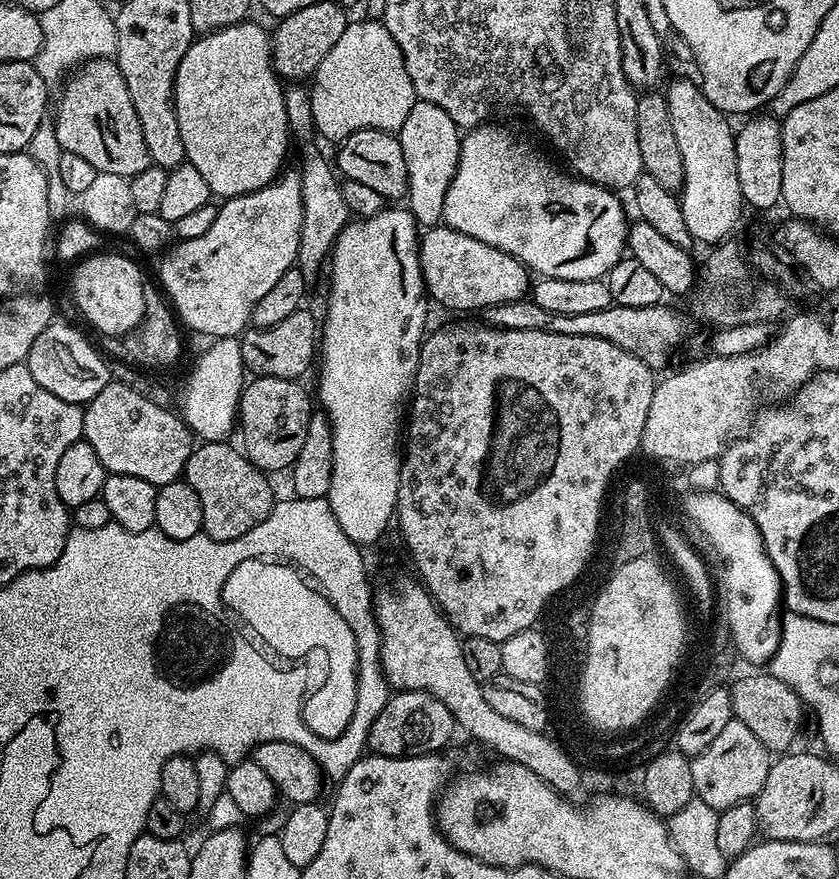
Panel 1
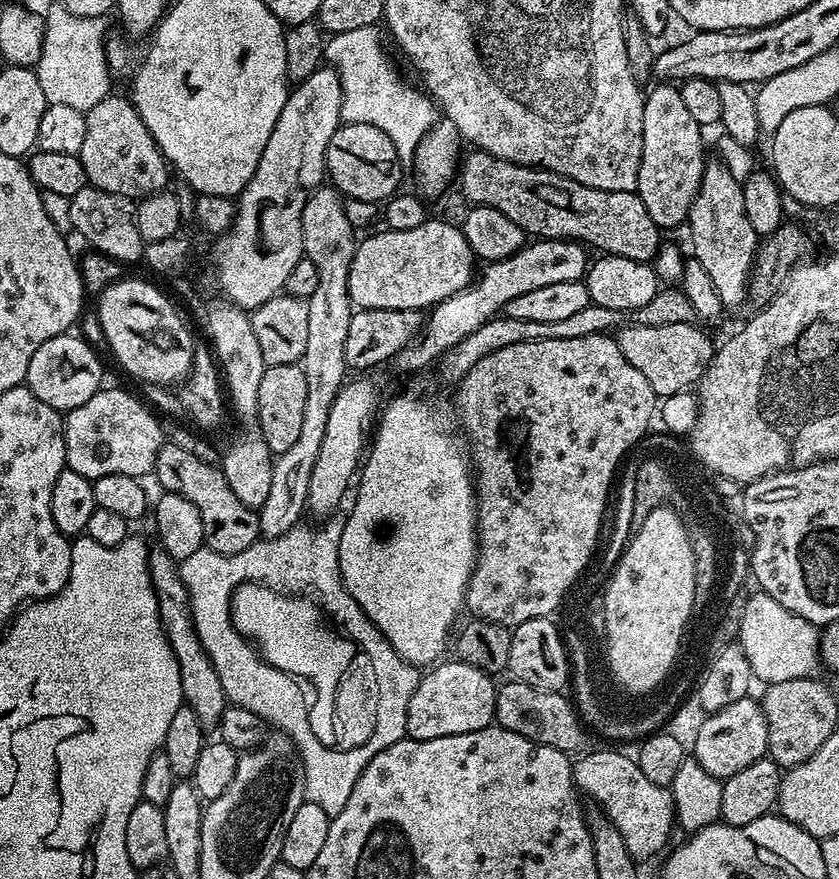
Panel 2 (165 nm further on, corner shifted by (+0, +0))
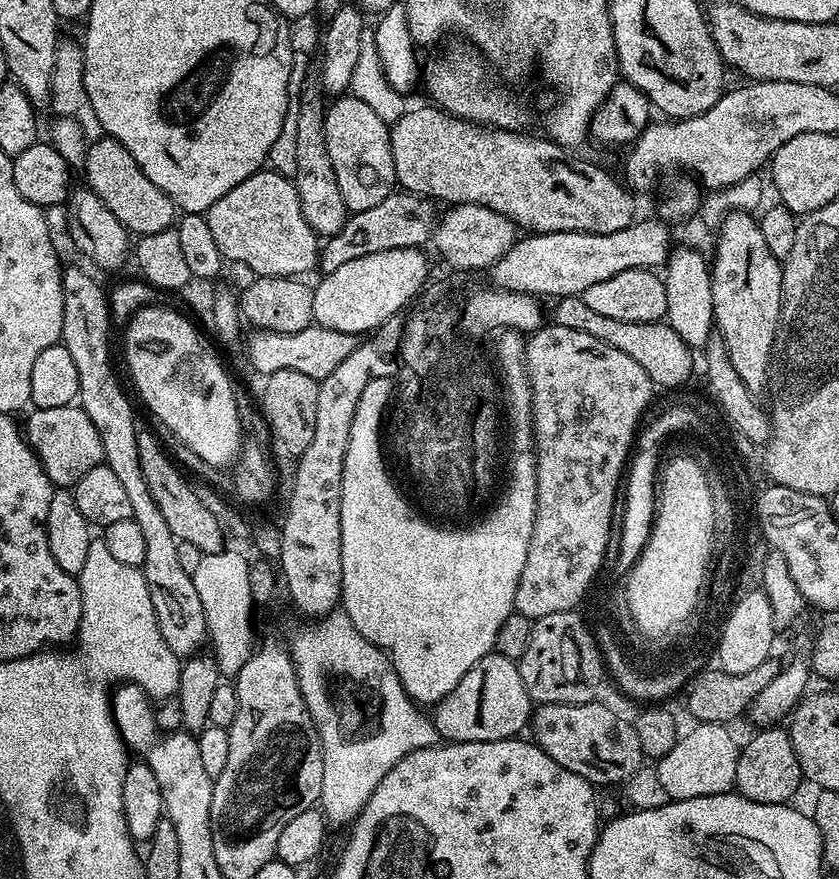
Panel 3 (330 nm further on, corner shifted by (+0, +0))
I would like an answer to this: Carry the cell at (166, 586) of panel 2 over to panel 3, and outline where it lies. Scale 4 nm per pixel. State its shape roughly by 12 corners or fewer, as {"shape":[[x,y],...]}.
{"shape":[[63,269],[60,339],[78,407],[130,497],[162,642],[209,639],[192,573],[150,494],[136,412],[112,369],[108,297]]}

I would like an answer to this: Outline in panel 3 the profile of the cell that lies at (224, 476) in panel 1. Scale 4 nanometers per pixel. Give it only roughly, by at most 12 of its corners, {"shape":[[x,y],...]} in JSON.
{"shape":[[137,431],[142,474],[179,542],[225,547],[218,521],[164,448]]}

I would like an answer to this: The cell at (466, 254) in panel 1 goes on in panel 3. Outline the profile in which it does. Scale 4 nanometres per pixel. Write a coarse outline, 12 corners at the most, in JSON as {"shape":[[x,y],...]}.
{"shape":[[420,248],[378,250],[312,289],[313,321],[371,334],[428,276]]}

